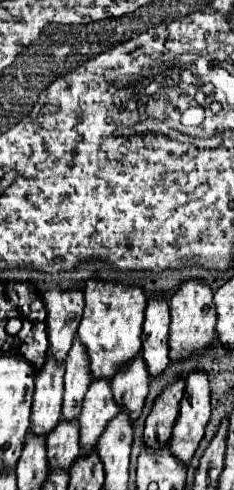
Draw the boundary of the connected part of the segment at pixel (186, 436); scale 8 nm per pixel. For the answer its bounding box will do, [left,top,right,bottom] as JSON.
[170,369,210,463]

